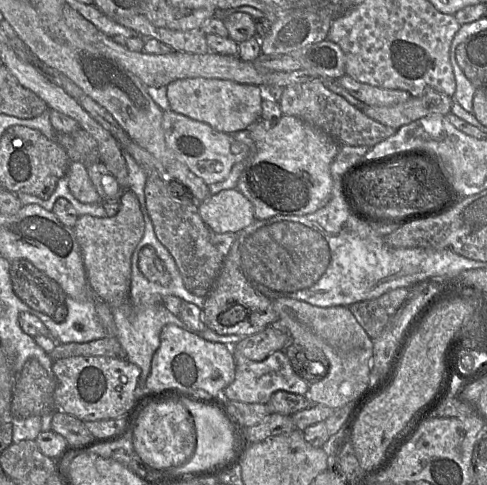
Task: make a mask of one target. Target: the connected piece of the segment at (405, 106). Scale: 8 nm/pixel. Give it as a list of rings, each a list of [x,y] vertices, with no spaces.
[[[433,89],[421,96],[392,106],[368,106],[362,112],[369,118],[388,127],[399,129],[415,120],[432,114],[447,115],[451,112],[453,97]]]

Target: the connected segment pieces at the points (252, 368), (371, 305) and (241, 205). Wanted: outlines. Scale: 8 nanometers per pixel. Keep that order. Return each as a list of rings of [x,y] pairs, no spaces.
[[[276,351],[260,362],[248,360],[244,357],[237,357],[235,361],[235,378],[224,389],[222,395],[227,401],[267,404],[271,396],[277,391],[305,395],[309,389],[310,384],[295,373],[284,351]]]
[[[408,288],[390,290],[378,298],[354,303],[348,308],[366,334],[375,339],[408,296]]]
[[[237,189],[211,195],[200,203],[199,215],[214,233],[238,233],[255,220],[253,204]]]

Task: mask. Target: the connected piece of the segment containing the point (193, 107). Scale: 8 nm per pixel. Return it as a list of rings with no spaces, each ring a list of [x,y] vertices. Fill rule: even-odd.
[[[185,78],[167,85],[170,110],[204,122],[215,130],[231,134],[248,129],[261,118],[263,86],[213,78]]]

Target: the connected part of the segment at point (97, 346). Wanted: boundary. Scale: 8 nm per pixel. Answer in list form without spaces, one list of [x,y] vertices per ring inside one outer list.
[[[105,337],[86,343],[57,343],[49,353],[53,361],[76,356],[105,356],[126,360],[127,354],[116,337]]]

